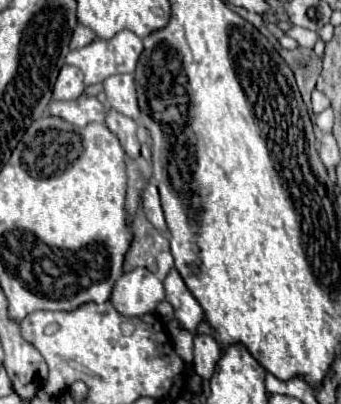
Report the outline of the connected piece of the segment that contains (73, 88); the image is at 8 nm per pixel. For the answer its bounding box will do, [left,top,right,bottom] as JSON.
[54,65,84,101]

